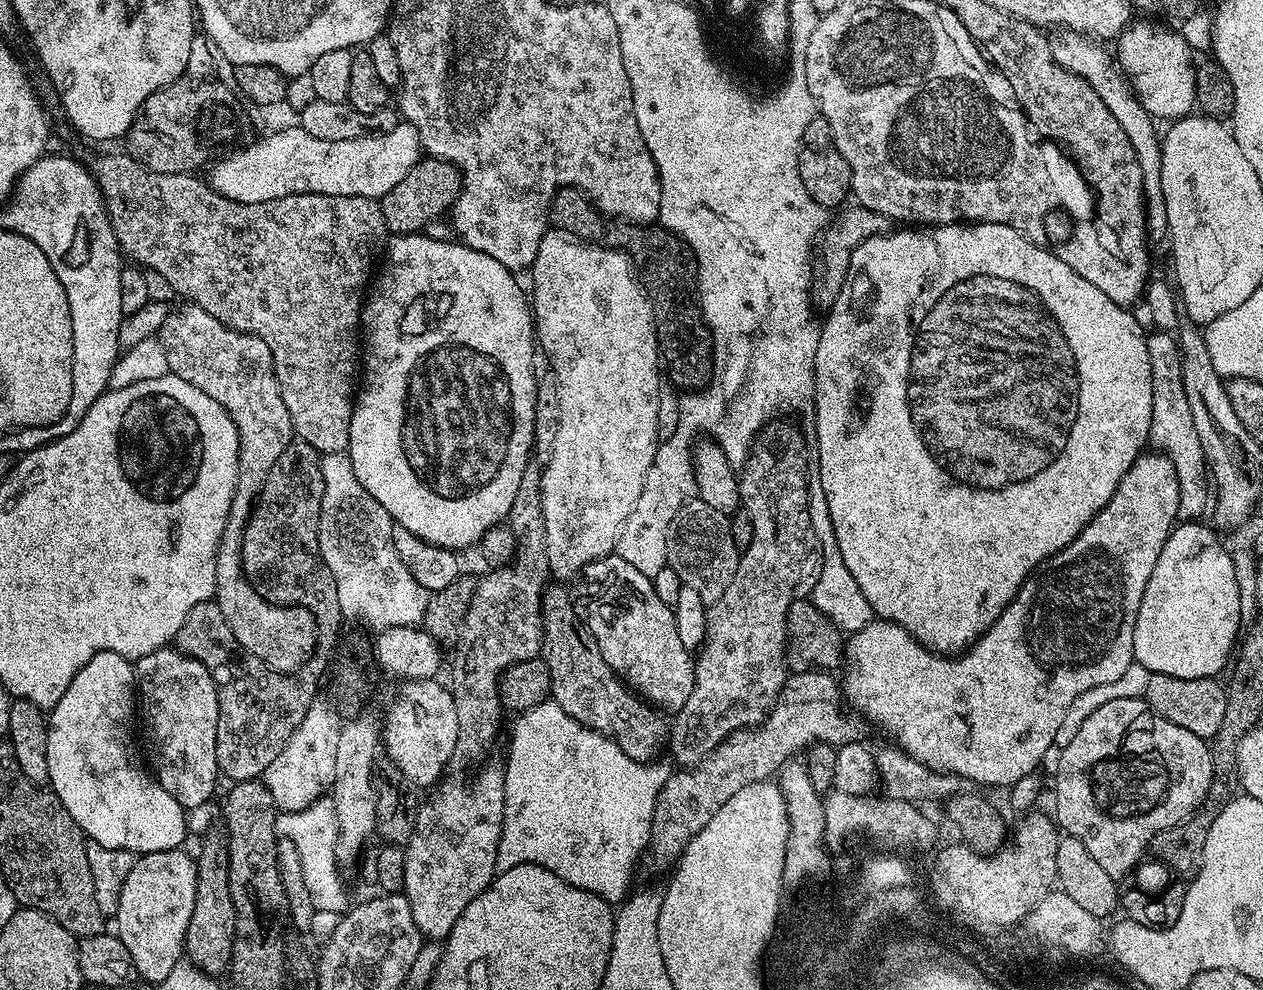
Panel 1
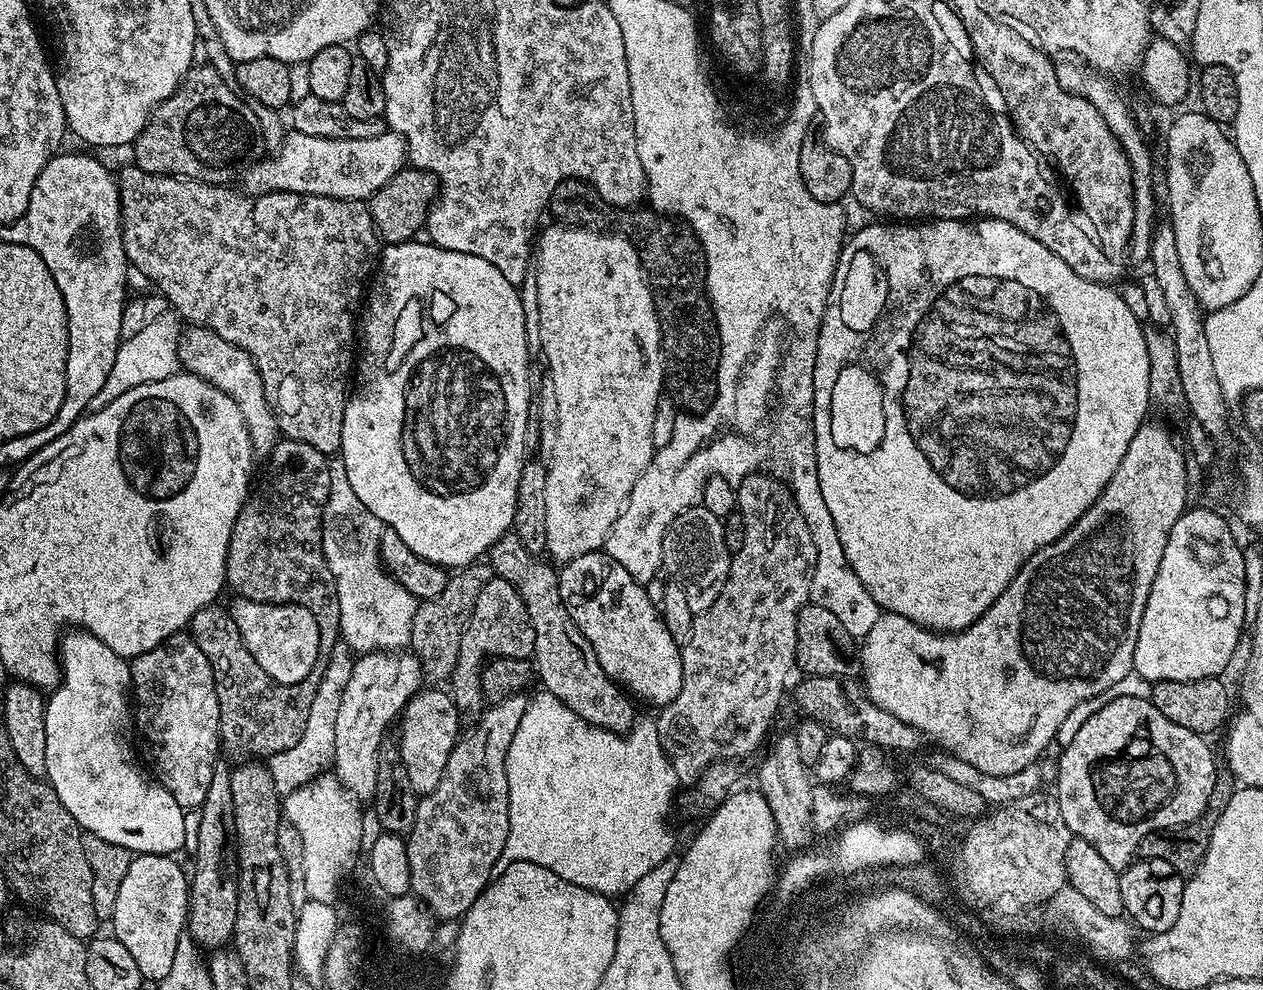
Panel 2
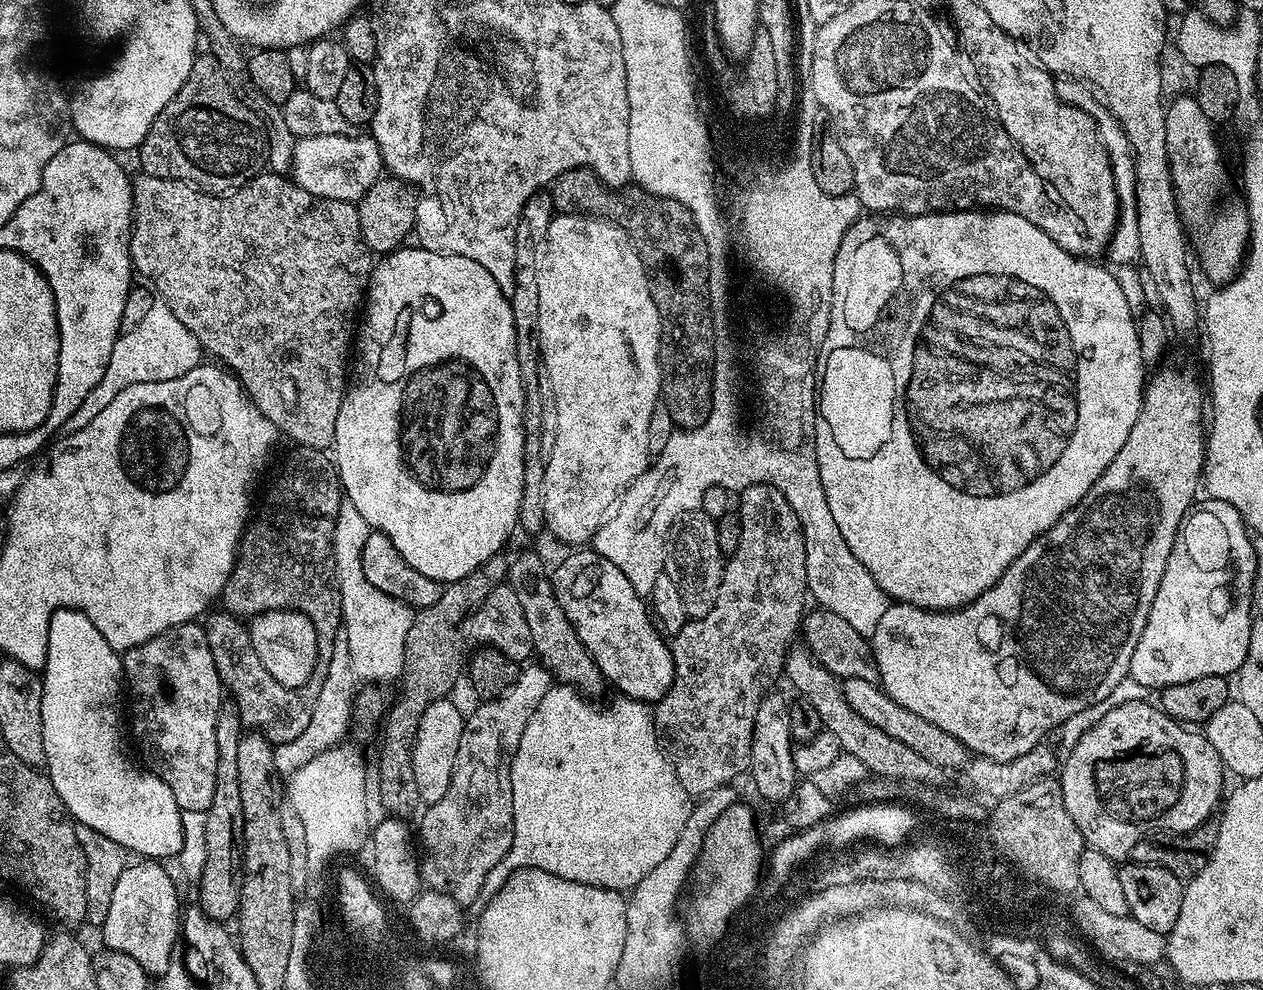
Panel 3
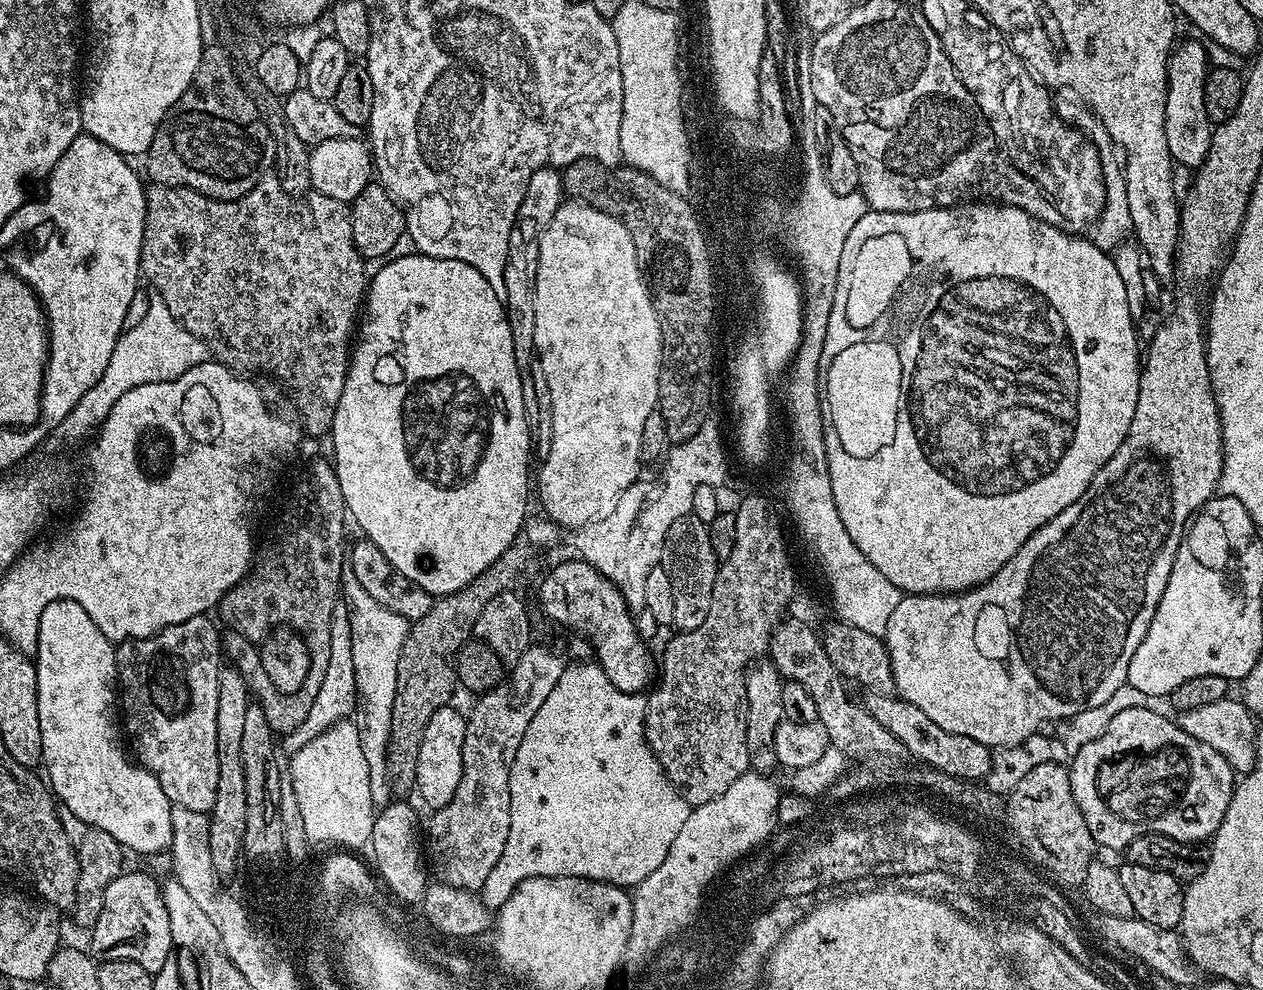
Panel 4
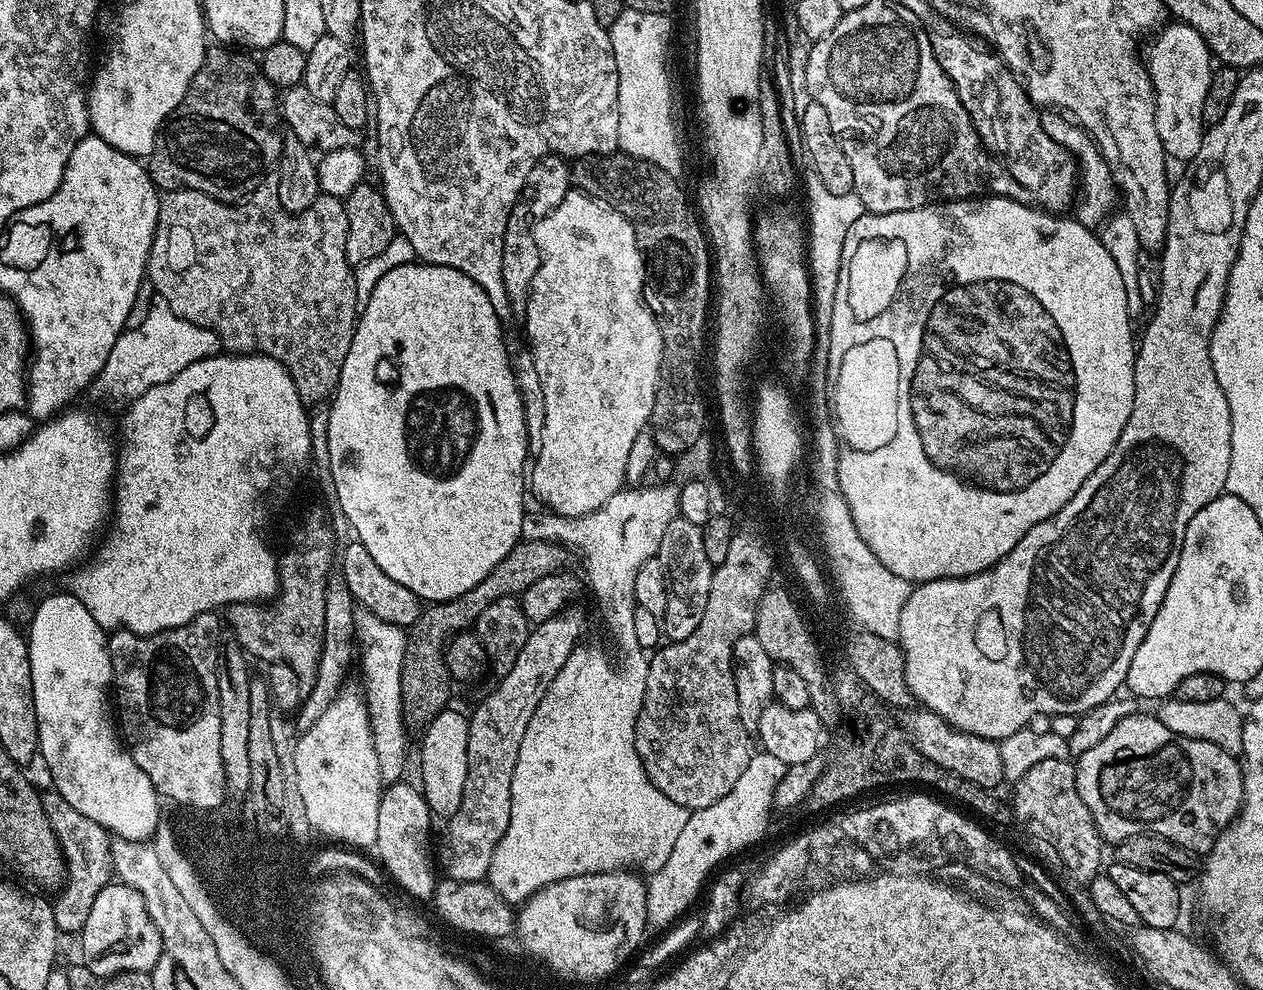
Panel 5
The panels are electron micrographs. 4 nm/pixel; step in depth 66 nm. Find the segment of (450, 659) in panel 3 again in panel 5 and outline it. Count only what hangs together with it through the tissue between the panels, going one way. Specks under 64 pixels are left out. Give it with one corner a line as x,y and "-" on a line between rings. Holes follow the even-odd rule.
521,539
519,544
515,544
474,586
474,590
466,590
453,600
447,600
441,604
429,603
421,611
420,617
413,622
412,627
407,629
406,654
402,662
402,694
404,695
404,710
406,713
406,723
409,729
423,730
428,723
435,718
438,713
449,707
448,695
452,692
454,681
448,675
448,667
444,661
444,649
448,646
448,641
458,633
471,629
476,620
490,606
490,602
498,602
498,598
507,596
519,597
527,588
534,586
538,578
546,578
550,574
561,571
570,555
569,549
563,544
556,544
554,541
528,541

